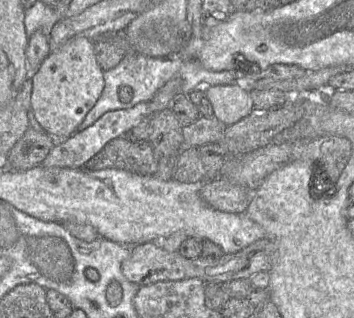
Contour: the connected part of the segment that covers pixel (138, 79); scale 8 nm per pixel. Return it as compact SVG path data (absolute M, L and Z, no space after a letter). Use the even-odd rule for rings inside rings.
M174 51L165 57L148 57L138 52L128 52L116 67L103 71L103 91L95 105L85 116L78 130L81 131L91 126L108 111L128 109L140 102L150 102L160 88L178 75L183 81L181 93L186 95L197 86L206 88L211 85L232 84L237 78L236 72L204 69L197 61L183 57L180 53ZM125 86L131 89L131 100L129 102L122 102L119 99L119 90Z

